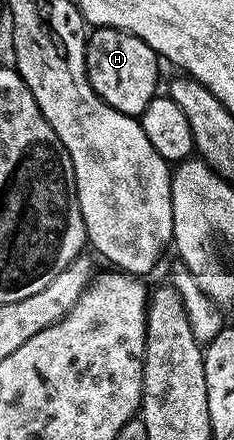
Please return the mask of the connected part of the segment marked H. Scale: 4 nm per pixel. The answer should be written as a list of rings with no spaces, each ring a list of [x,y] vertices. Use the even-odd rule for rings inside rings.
[[[105,26],[93,29],[88,34],[86,64],[94,92],[98,92],[98,96],[106,100],[110,108],[118,108],[118,112],[139,116],[144,113],[150,100],[157,97],[156,81],[160,78],[161,66],[158,56],[142,39],[127,30]]]

